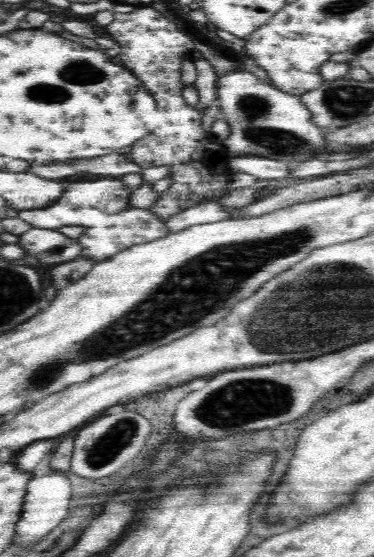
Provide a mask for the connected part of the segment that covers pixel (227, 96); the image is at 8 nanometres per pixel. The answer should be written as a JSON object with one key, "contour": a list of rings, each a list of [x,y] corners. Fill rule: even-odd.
{"contour":[[[230,71],[217,78],[217,101],[220,115],[229,124],[231,133],[220,144],[227,155],[256,155],[273,158],[280,162],[305,161],[326,158],[331,155],[331,147],[325,144],[324,132],[313,124],[310,109],[300,96],[291,95],[277,89],[269,79],[261,80],[251,72]]]}

